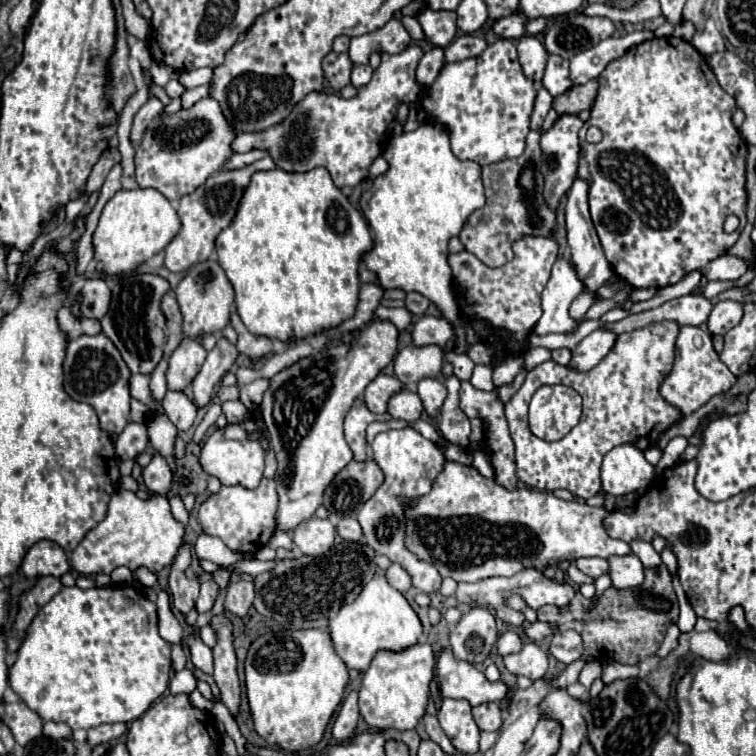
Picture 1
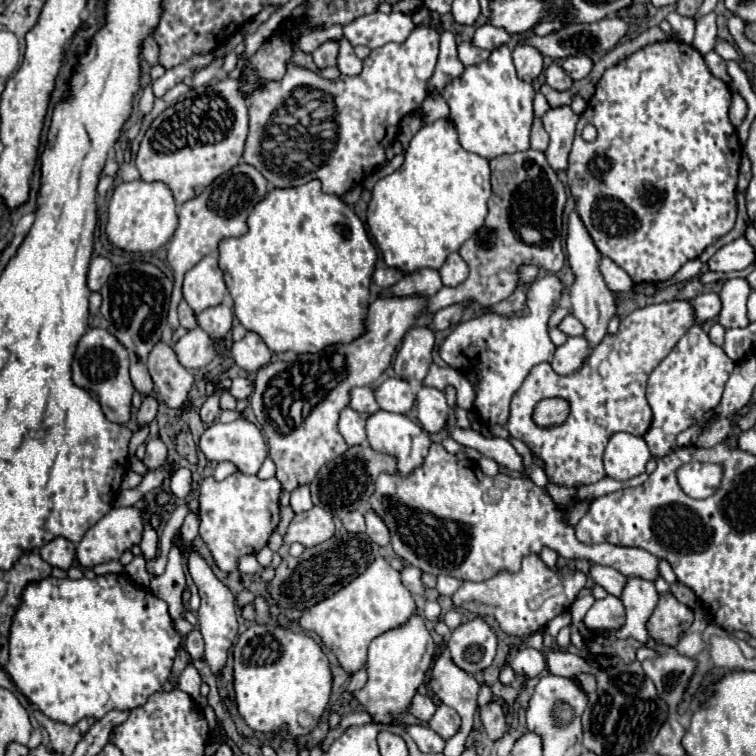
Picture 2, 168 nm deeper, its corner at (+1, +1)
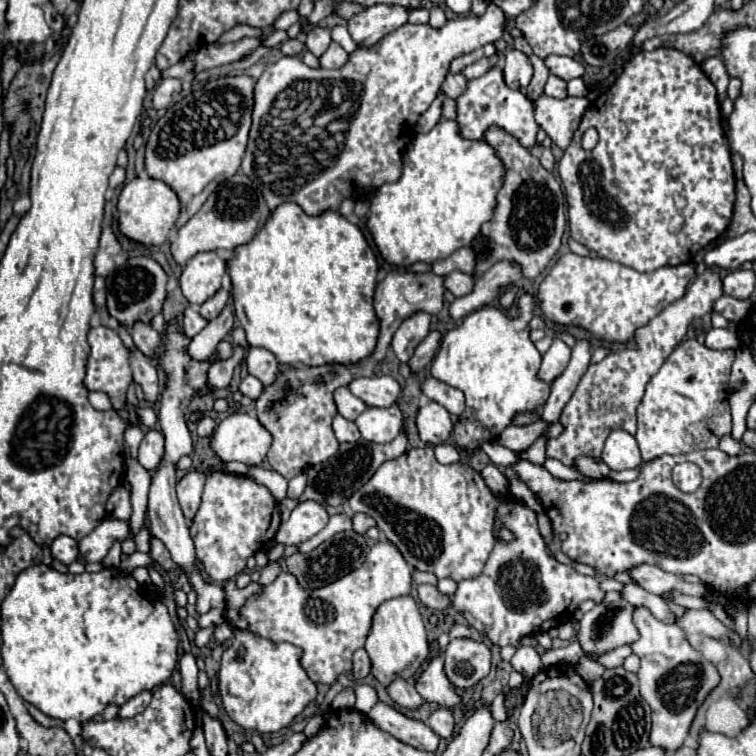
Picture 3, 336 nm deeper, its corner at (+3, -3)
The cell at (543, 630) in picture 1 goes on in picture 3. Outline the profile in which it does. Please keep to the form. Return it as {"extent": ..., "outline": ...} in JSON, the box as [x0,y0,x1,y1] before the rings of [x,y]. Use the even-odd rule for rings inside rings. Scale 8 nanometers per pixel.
{"extent":[576,600,640,660],"outline":[[[620,600],[614,604],[596,604],[590,612],[586,612],[578,622],[580,628],[576,632],[576,640],[586,656],[598,660],[598,656],[606,652],[636,642],[640,634],[632,620],[634,610],[636,606]]]}

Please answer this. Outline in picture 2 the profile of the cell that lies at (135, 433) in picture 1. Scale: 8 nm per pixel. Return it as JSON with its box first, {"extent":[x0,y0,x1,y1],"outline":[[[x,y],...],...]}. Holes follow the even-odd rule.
{"extent":[136,398,158,428],"outline":[[[144,398],[138,414],[136,414],[136,424],[138,428],[148,426],[154,418],[156,418],[156,410],[158,410],[158,402],[154,398]]]}

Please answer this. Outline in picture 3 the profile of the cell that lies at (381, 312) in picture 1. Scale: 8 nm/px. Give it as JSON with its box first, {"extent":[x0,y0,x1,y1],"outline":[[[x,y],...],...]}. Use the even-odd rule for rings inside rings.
{"extent":[476,126,566,278],"outline":[[[492,126],[486,130],[484,140],[498,150],[498,156],[502,156],[506,164],[506,178],[498,192],[496,212],[480,230],[482,244],[476,246],[476,274],[482,276],[486,268],[498,260],[514,260],[522,264],[526,278],[536,278],[560,248],[560,238],[566,228],[562,188],[556,178],[542,168],[540,160],[506,130]]]}

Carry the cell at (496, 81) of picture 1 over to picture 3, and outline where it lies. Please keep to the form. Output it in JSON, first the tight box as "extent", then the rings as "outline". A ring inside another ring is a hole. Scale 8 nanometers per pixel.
{"extent":[456,66,540,148],"outline":[[[494,66],[488,74],[476,78],[476,80],[470,80],[466,92],[456,102],[458,102],[456,120],[460,124],[460,132],[464,138],[480,140],[480,138],[484,138],[486,128],[500,126],[500,128],[506,128],[506,132],[510,132],[512,136],[518,136],[520,144],[526,144],[526,148],[532,148],[536,144],[536,134],[538,134],[540,126],[534,120],[532,102],[520,90],[512,90],[504,84],[502,70],[498,66]]]}

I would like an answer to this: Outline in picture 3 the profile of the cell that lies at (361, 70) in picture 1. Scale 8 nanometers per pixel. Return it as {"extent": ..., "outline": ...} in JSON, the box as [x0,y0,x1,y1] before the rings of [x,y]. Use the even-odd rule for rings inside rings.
{"extent":[320,42,348,68],"outline":[[[332,42],[328,46],[328,50],[320,56],[320,66],[322,68],[340,68],[342,64],[346,64],[346,56],[348,56],[346,50],[340,44]]]}

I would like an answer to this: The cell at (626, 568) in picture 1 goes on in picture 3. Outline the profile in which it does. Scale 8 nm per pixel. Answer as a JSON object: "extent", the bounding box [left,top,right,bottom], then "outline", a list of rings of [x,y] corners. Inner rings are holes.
{"extent":[632,608,720,752],"outline":[[[646,608],[634,612],[634,622],[640,630],[640,640],[632,644],[632,652],[640,658],[640,696],[652,708],[650,744],[674,752],[686,740],[700,704],[720,684],[720,674],[712,662],[690,646],[680,626],[654,620]]]}

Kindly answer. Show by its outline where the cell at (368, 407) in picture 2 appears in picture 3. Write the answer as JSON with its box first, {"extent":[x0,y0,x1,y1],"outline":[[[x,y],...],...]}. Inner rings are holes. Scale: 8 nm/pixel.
{"extent":[334,388,366,420],"outline":[[[338,388],[334,392],[334,402],[336,402],[338,414],[344,416],[346,420],[356,420],[366,408],[366,404],[360,398],[356,398],[348,388]]]}

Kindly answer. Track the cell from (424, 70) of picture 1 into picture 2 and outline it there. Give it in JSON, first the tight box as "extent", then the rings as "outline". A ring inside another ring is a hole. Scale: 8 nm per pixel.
{"extent":[428,32,464,94],"outline":[[[444,32],[440,36],[440,54],[436,68],[428,80],[428,94],[440,94],[448,82],[452,82],[456,76],[460,76],[464,66],[460,64],[456,56],[456,40],[450,32]]]}

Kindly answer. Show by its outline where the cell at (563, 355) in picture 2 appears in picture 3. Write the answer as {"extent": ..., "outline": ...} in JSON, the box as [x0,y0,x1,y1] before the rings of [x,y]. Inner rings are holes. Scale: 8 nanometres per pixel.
{"extent":[538,338,570,384],"outline":[[[554,338],[548,352],[542,356],[538,378],[550,384],[556,376],[560,376],[564,372],[568,362],[570,362],[570,348],[560,338]]]}

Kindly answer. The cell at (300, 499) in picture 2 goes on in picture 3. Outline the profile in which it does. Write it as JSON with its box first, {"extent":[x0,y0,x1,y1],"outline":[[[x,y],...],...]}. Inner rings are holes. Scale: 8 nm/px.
{"extent":[288,474,306,498],"outline":[[[298,474],[288,482],[288,498],[298,498],[306,488],[306,476]]]}

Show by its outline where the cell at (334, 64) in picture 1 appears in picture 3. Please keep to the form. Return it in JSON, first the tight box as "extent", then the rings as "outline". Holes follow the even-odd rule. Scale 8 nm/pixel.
{"extent":[306,26,332,56],"outline":[[[314,26],[310,32],[308,32],[308,36],[306,36],[306,48],[312,52],[312,54],[316,54],[316,56],[322,56],[322,52],[328,48],[328,44],[332,42],[332,38],[330,38],[330,30],[326,30],[326,28],[322,28],[322,26]]]}

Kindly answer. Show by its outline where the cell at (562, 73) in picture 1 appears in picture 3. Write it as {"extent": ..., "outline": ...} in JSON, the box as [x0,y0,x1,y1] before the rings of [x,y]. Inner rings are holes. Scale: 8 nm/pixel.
{"extent":[544,74,568,98],"outline":[[[552,74],[552,76],[548,78],[548,82],[546,82],[544,94],[552,96],[552,98],[566,98],[566,96],[568,96],[568,94],[566,94],[566,82],[564,82],[562,78],[558,78],[558,76]]]}

